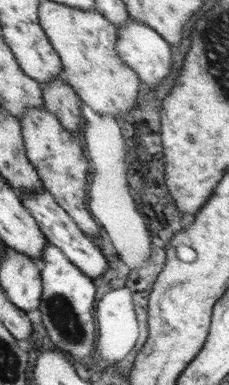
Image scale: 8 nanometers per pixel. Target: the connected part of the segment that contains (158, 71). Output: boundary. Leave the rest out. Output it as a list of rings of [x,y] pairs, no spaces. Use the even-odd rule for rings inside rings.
[[[129,17],[126,22],[117,29],[116,50],[119,57],[133,71],[137,72],[141,82],[145,82],[154,89],[169,75],[171,71],[171,45],[164,37],[146,23]]]

